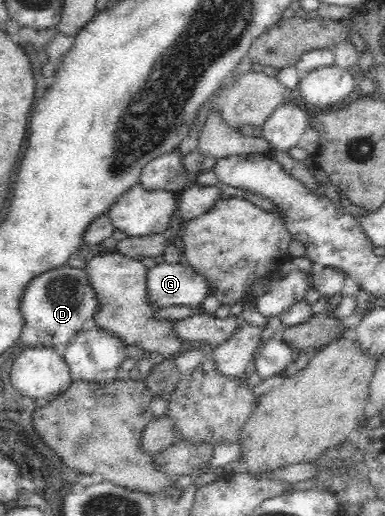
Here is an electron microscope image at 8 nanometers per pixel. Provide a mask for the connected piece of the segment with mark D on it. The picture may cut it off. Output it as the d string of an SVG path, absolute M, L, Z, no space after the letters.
M68 265L37 275L27 285L21 302L25 325L36 330L39 345L51 346L61 351L65 350L79 331L93 325L93 318L100 307L99 298L87 272L83 268Z

